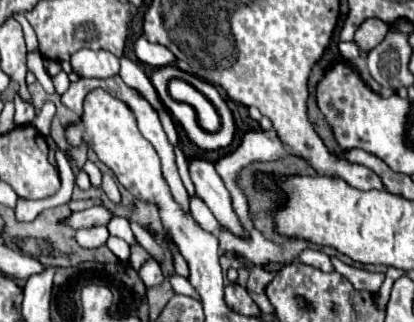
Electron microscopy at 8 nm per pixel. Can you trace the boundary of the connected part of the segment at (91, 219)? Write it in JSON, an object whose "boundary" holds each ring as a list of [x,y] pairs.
{"boundary":[[[94,205],[84,211],[74,211],[70,217],[64,219],[64,223],[70,225],[72,229],[90,229],[90,227],[108,223],[110,217],[112,217],[112,213],[108,209],[104,209],[102,205]]]}

